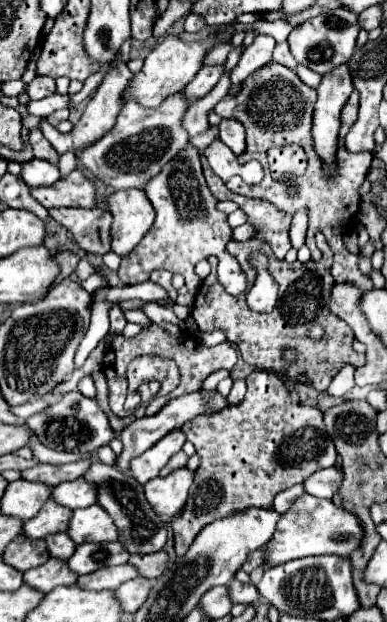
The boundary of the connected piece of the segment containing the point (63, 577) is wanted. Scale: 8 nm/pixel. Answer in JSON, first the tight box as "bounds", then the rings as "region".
{"bounds":[26,557,80,593],"region":[[[50,557],[44,565],[26,571],[26,585],[34,587],[42,593],[50,593],[52,589],[56,589],[60,585],[74,585],[78,581],[78,577],[80,575],[70,569],[66,559]]]}

